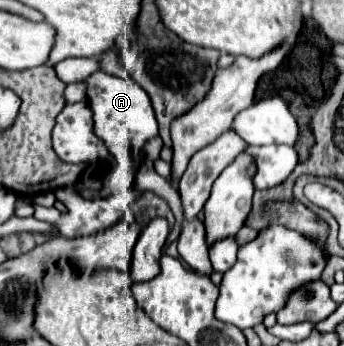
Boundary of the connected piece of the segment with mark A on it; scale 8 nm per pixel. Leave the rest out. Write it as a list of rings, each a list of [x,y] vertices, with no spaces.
[[[94,72],[88,80],[88,104],[94,112],[94,132],[98,134],[98,138],[102,138],[104,142],[128,142],[132,148],[142,148],[148,140],[158,136],[158,122],[154,118],[154,110],[150,104],[150,98],[146,94],[146,90],[142,90],[142,86],[138,86],[138,82],[134,82],[132,78],[120,78],[114,74],[106,74],[106,72]]]

